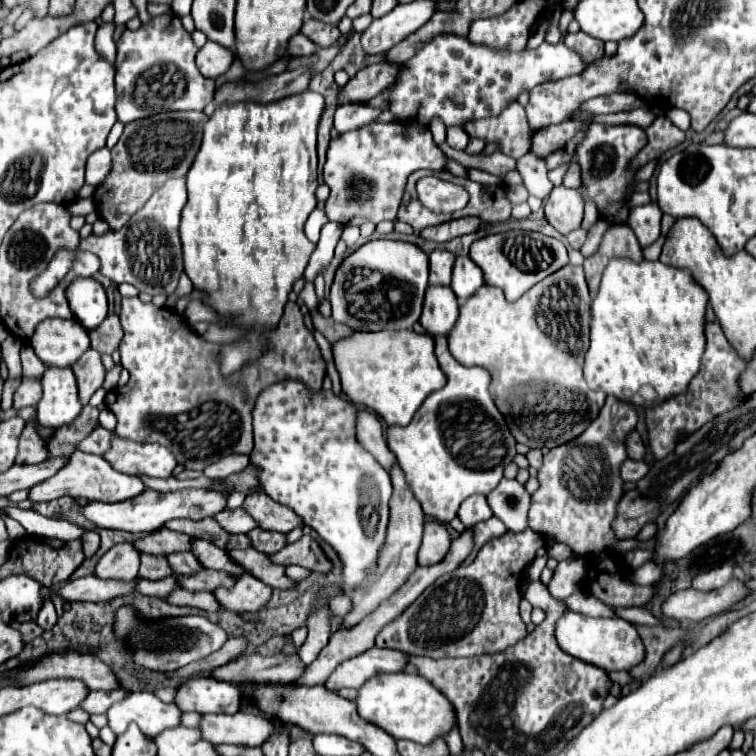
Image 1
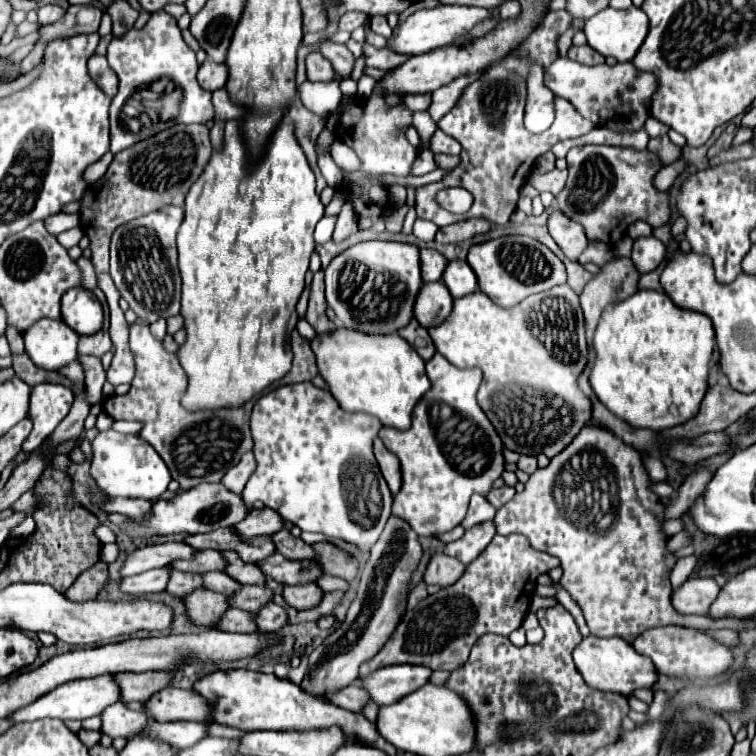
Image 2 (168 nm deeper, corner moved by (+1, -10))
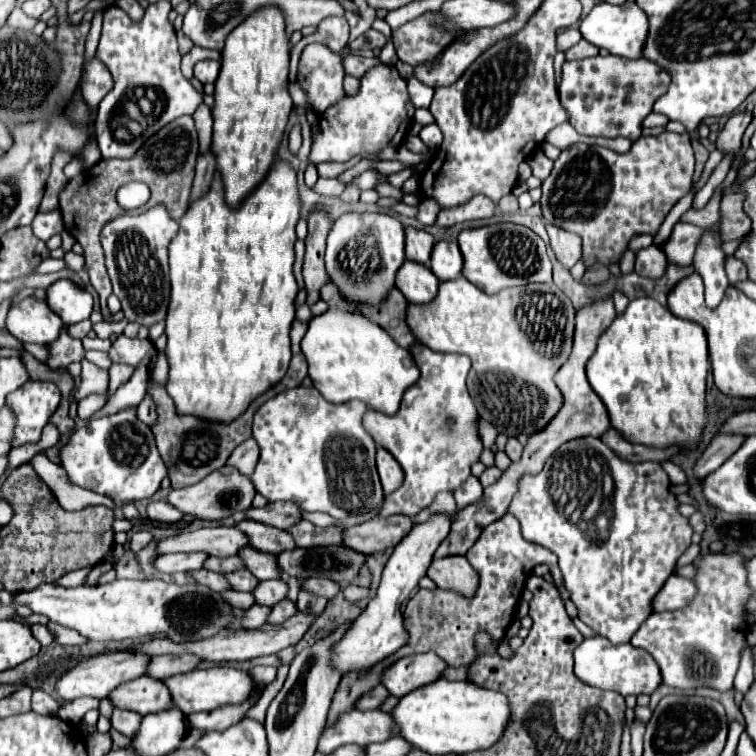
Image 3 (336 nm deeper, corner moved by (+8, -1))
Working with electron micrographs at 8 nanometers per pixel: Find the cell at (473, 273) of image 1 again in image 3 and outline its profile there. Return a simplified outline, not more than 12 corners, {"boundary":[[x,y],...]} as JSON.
{"boundary":[[438,241],[432,273],[440,281],[462,275],[462,253],[454,241]]}

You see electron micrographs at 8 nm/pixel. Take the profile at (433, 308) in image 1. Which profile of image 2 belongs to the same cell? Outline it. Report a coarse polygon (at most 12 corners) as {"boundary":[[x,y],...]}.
{"boundary":[[441,280],[423,284],[415,300],[421,326],[441,324],[453,298]]}

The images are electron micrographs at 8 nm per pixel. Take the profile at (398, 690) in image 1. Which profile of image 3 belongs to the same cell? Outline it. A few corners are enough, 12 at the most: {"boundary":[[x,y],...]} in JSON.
{"boundary":[[436,679],[390,715],[430,755],[488,749],[506,695]]}

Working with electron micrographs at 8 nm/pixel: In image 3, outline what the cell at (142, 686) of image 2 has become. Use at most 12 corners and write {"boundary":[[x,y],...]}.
{"boundary":[[196,655],[152,657],[146,675],[168,679],[196,669]]}

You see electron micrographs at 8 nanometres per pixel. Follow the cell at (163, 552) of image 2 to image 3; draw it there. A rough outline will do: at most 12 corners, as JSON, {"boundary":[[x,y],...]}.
{"boundary":[[202,527],[156,539],[156,553],[236,555],[248,539],[236,527]]}

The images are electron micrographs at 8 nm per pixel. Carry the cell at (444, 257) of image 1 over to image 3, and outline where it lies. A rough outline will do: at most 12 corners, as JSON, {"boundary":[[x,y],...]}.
{"boundary":[[406,227],[406,259],[430,265],[434,237]]}

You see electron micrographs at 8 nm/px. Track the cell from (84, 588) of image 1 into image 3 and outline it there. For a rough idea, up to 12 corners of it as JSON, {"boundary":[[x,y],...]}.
{"boundary":[[204,553],[158,555],[154,567],[160,573],[200,569]]}

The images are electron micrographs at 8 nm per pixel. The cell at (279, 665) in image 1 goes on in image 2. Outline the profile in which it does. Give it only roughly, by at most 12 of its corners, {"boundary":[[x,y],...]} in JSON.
{"boundary":[[347,686],[331,702],[343,710],[361,712],[371,696],[361,686]]}

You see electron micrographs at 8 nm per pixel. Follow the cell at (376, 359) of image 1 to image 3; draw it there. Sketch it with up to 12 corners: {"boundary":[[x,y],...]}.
{"boundary":[[346,309],[312,317],[308,375],[326,401],[396,415],[420,379],[408,349]]}

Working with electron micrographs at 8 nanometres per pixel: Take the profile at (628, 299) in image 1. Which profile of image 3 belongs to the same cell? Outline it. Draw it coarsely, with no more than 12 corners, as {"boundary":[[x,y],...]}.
{"boundary":[[636,297],[588,381],[616,431],[690,449],[706,421],[698,323]]}

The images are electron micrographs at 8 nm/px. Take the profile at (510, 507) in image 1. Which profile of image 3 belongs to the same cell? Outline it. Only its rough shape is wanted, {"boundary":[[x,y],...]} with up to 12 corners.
{"boundary":[[488,467],[480,475],[484,487],[496,483],[502,475],[498,467]]}

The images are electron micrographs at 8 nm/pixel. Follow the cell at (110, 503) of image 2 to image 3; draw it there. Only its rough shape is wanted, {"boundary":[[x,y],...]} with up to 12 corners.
{"boundary":[[150,501],[148,519],[180,521],[180,511],[172,511],[166,501]]}

